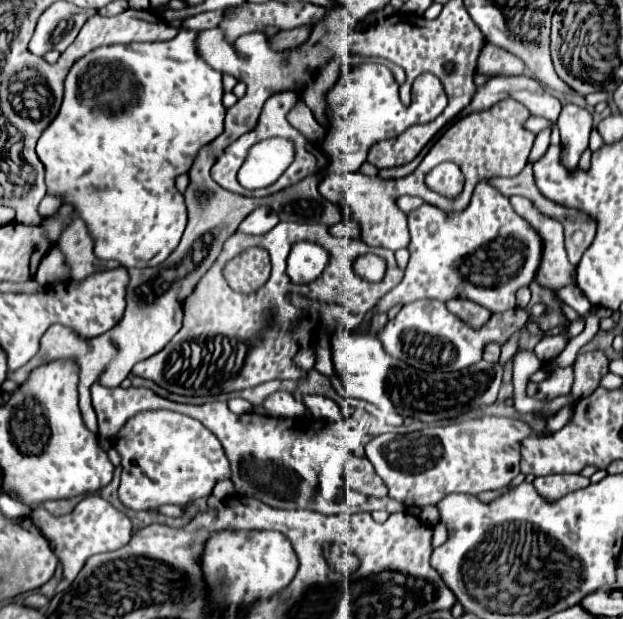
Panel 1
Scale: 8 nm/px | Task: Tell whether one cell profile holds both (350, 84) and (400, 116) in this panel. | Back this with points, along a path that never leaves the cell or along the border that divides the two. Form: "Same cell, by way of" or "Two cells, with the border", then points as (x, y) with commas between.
Same cell, by way of (365, 106), (396, 120)

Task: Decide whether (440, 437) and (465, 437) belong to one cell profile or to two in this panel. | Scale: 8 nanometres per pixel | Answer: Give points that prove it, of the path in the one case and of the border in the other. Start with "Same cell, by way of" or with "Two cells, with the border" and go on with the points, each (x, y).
Same cell, by way of (453, 439)

